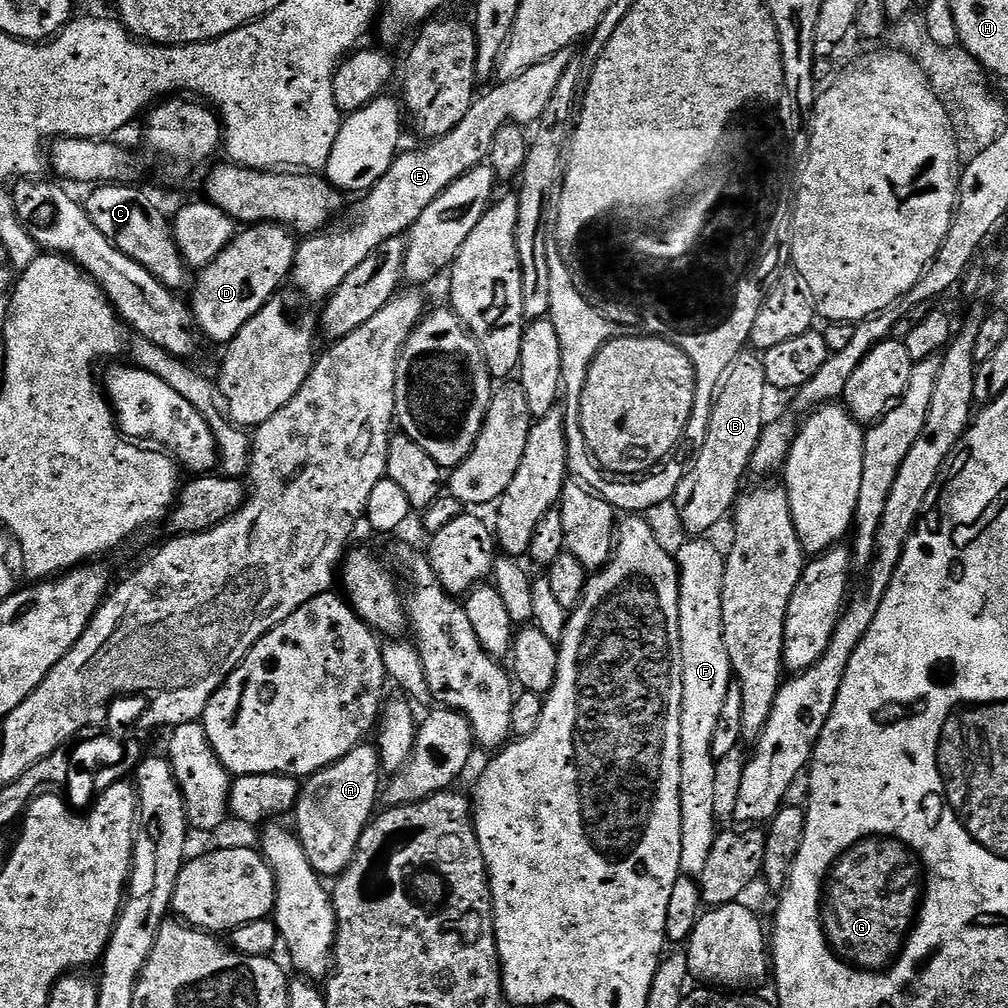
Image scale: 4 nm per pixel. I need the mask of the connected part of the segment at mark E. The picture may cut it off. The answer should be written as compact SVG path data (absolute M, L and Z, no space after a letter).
M571 49L560 51L546 62L530 67L518 78L499 81L495 85L497 88L490 89L485 96L484 93L477 95L472 101L470 110L466 110L466 118L462 118L462 122L458 122L458 126L450 134L446 134L440 140L425 143L423 145L425 148L420 148L417 152L401 151L396 161L390 166L390 170L386 170L382 179L363 197L364 204L357 206L356 213L353 214L349 224L344 224L341 228L329 227L325 231L309 235L299 241L296 261L291 270L291 283L296 283L297 290L304 292L306 299L327 301L328 297L338 290L338 286L346 282L346 274L352 273L359 264L366 262L366 258L370 258L370 254L374 254L374 250L378 250L382 242L395 236L404 236L408 229L414 226L414 222L422 218L422 210L426 210L426 206L430 206L434 198L443 194L459 176L465 176L472 168L481 167L491 157L494 138L504 129L505 124L532 126L539 123L542 113L549 106L550 99L558 88L558 83L561 82L563 74L575 58L575 53Z

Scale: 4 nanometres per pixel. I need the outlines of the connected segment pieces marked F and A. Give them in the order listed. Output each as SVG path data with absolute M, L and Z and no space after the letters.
M706 538L689 539L676 555L680 570L678 614L681 624L683 667L681 708L681 873L698 878L718 837L714 810L714 780L717 757L712 755L712 739L726 702L728 687L734 682L732 663L726 654L722 626L722 586L726 558Z
M368 742L359 744L354 750L350 750L350 754L346 754L346 758L307 777L306 783L300 789L300 798L296 801L294 809L294 817L296 816L294 831L300 838L302 850L306 850L306 858L310 858L310 866L314 866L314 870L320 873L321 877L339 877L341 872L345 872L352 865L362 834L367 830L377 811L376 800L378 804L378 797L382 792L382 780L380 784L382 765L379 751L370 745Z

